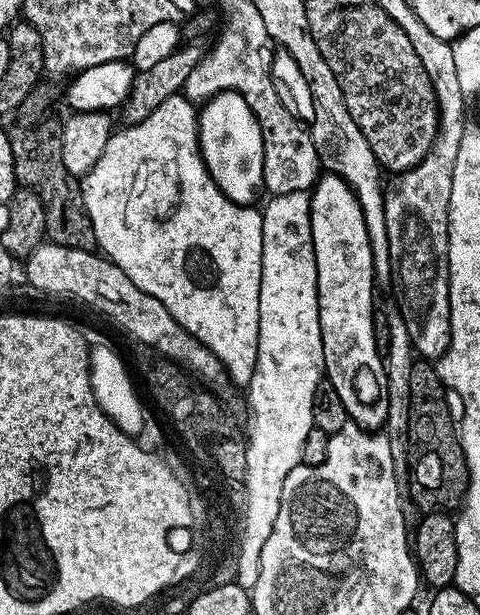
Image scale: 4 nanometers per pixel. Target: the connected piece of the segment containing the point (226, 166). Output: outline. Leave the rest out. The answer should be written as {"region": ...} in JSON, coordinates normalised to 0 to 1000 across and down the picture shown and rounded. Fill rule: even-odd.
{"region":[[[460,148],[456,154],[446,154],[442,159],[427,163],[427,166],[419,169],[417,179],[413,180],[413,241],[421,246],[421,260],[429,270],[429,280],[438,283],[442,294],[450,294],[454,306],[460,307],[485,330],[521,333],[531,328],[529,322],[533,322],[538,315],[548,315],[550,216],[542,210],[542,197],[533,197],[533,184],[525,184],[525,177],[517,171],[517,164],[508,164],[508,158],[500,151],[492,151],[490,148]]]}

